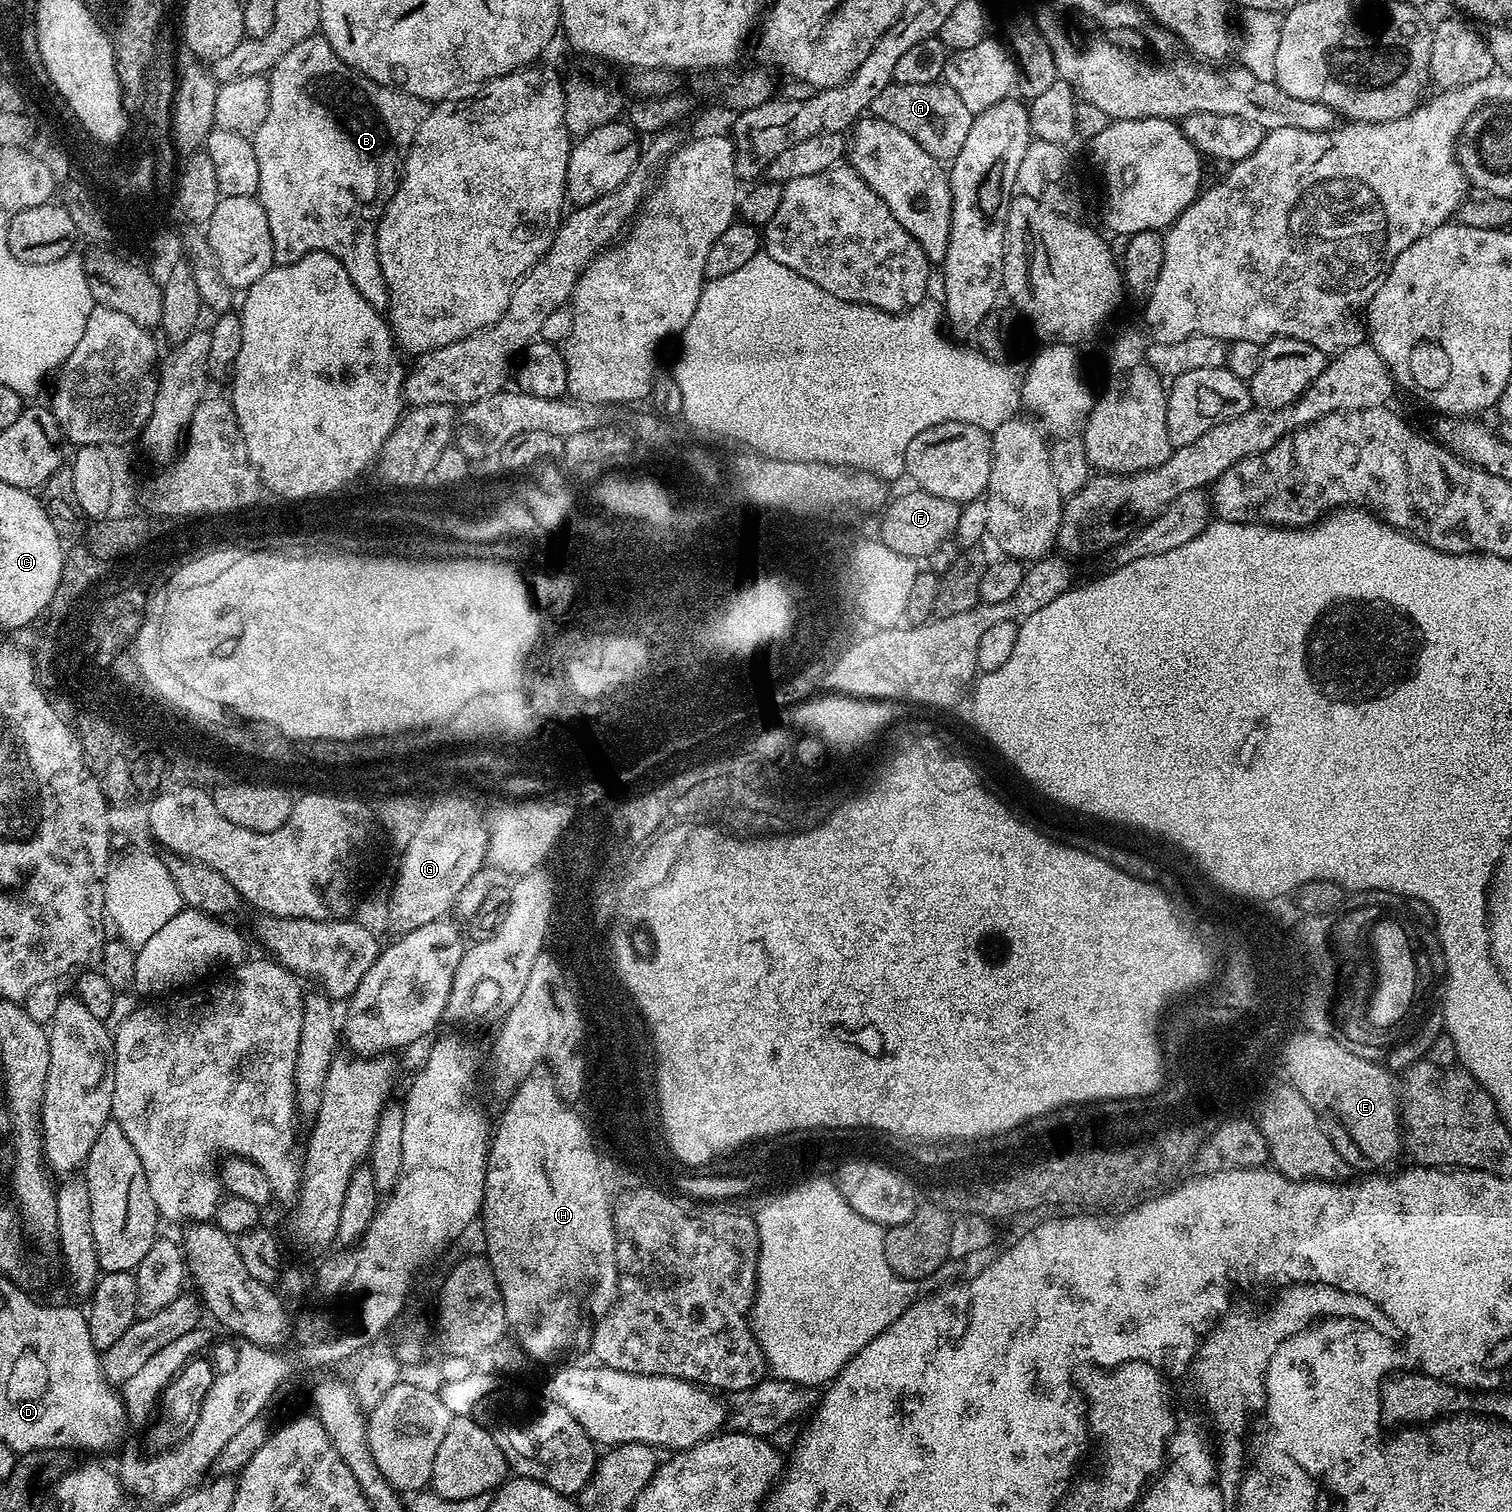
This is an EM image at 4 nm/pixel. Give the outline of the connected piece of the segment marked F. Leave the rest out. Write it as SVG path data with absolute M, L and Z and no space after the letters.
M921 490L908 492L905 496L894 500L887 505L888 513L885 514L884 521L880 524L880 533L878 533L884 547L888 548L891 553L921 558L920 556L930 555L935 548L942 547L944 540L953 539L962 511L959 503L935 497L934 494Z

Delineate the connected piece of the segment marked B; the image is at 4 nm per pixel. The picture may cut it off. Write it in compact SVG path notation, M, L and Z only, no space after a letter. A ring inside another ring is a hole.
M323 34L307 36L294 50L286 50L283 58L277 62L268 76L270 86L270 110L266 110L266 122L258 126L255 136L251 137L254 146L254 158L258 160L258 199L261 206L266 210L266 222L270 222L270 238L272 239L272 259L276 264L293 264L311 252L325 252L338 262L350 274L350 282L374 306L377 310L384 310L388 307L388 287L386 278L382 274L382 266L378 262L378 242L376 241L376 225L380 223L380 218L387 208L389 197L394 191L394 185L402 172L402 161L408 151L408 147L414 142L414 134L418 134L418 126L428 116L430 107L429 101L418 98L409 92L399 92L397 88L387 88L381 84L376 84L372 80L367 80L361 76L330 46L330 42Z

